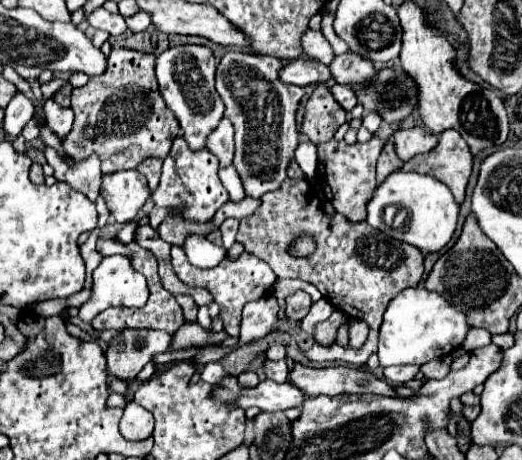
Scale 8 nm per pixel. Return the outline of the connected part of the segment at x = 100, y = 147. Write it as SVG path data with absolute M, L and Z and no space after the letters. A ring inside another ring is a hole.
M113 49L109 55L109 67L107 73L99 77L91 77L85 87L73 89L71 95L71 109L75 113L73 129L67 135L67 141L63 141L63 147L71 159L87 159L89 155L97 155L103 163L103 173L115 173L125 169L135 169L139 161L147 157L167 157L173 139L179 137L179 121L175 115L167 109L159 85L155 79L155 55L139 53L131 49Z

